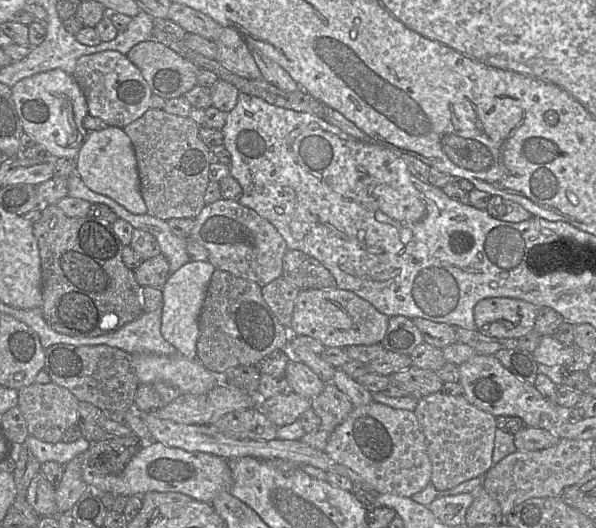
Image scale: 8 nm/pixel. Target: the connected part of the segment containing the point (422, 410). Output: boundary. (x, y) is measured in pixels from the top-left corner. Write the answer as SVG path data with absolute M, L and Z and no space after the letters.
M441 391L430 394L418 400L414 414L427 442L432 465L430 483L438 492L484 476L494 465L496 417L470 404L464 395L448 395Z

